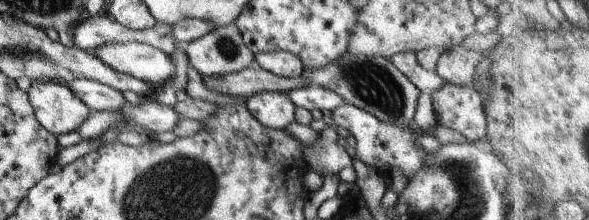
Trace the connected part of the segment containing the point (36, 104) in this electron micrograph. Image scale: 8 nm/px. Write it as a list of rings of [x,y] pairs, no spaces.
[[[32,82],[26,94],[36,120],[55,136],[77,131],[91,111],[62,82]]]

